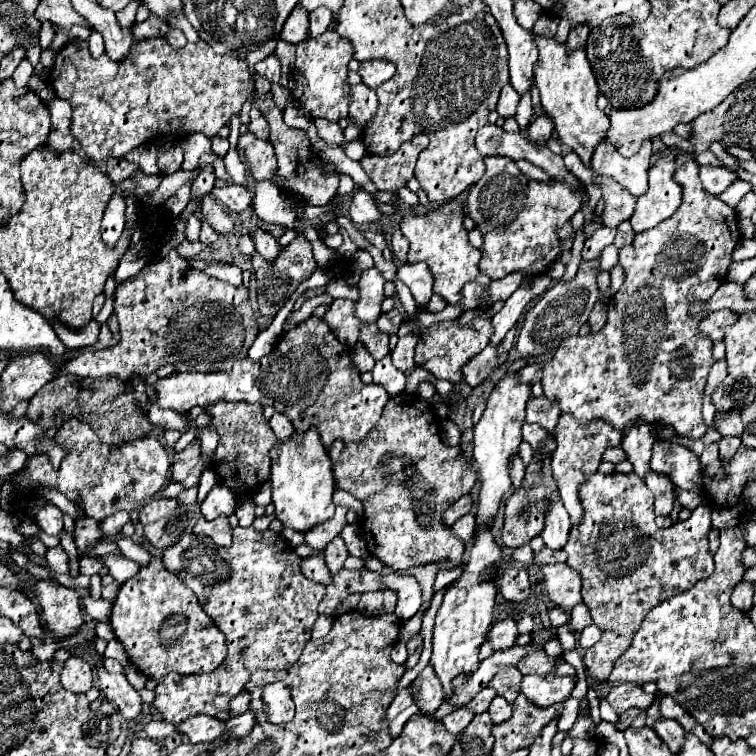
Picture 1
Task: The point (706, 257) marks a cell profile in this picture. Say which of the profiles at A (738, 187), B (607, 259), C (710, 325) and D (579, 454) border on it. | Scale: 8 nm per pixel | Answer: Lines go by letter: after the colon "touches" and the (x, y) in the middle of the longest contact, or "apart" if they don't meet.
A: touches (725, 203)
B: touches (619, 256)
C: touches (702, 334)
D: touches (592, 420)

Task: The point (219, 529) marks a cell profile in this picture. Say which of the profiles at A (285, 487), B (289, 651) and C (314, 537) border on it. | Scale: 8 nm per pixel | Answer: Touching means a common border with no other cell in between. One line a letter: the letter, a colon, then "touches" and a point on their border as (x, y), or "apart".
A: apart
B: touches (212, 540)
C: apart

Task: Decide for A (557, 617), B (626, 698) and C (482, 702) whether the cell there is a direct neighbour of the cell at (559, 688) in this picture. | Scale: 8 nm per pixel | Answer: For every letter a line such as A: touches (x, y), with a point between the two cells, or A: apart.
A: apart
B: apart
C: apart

